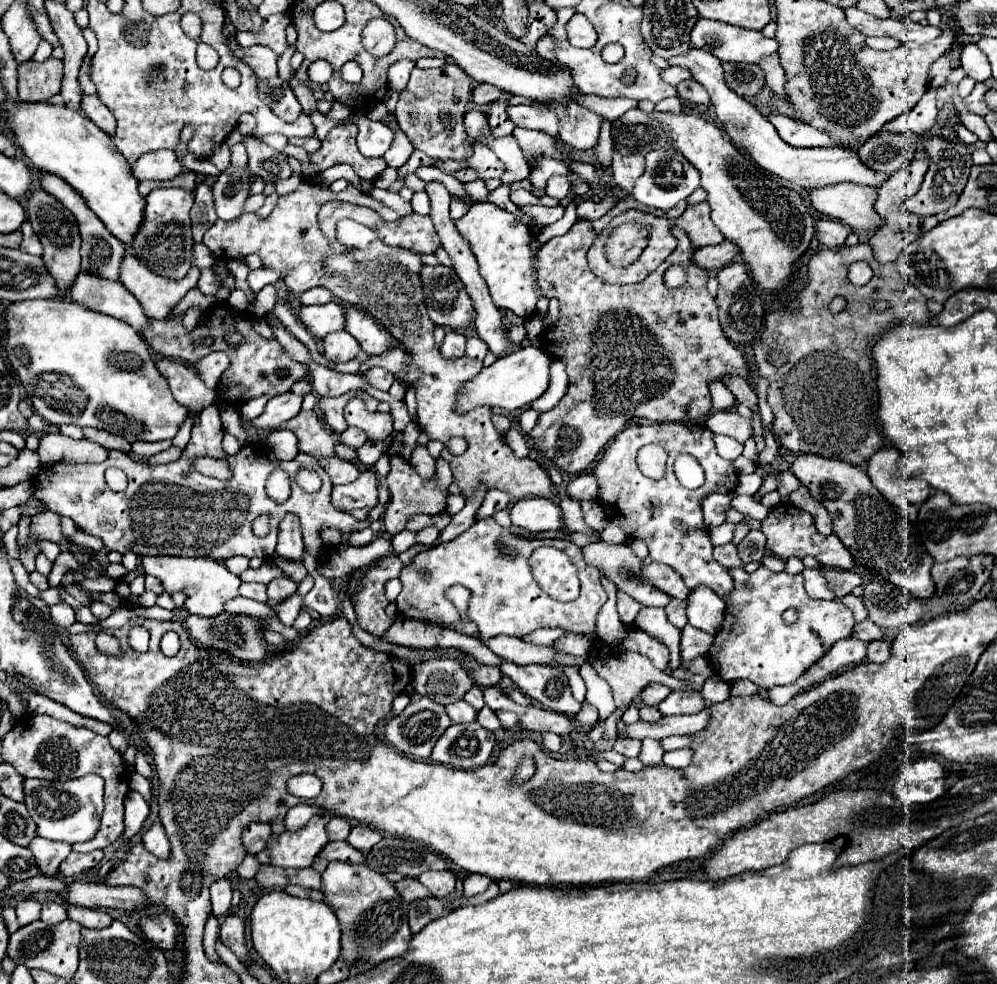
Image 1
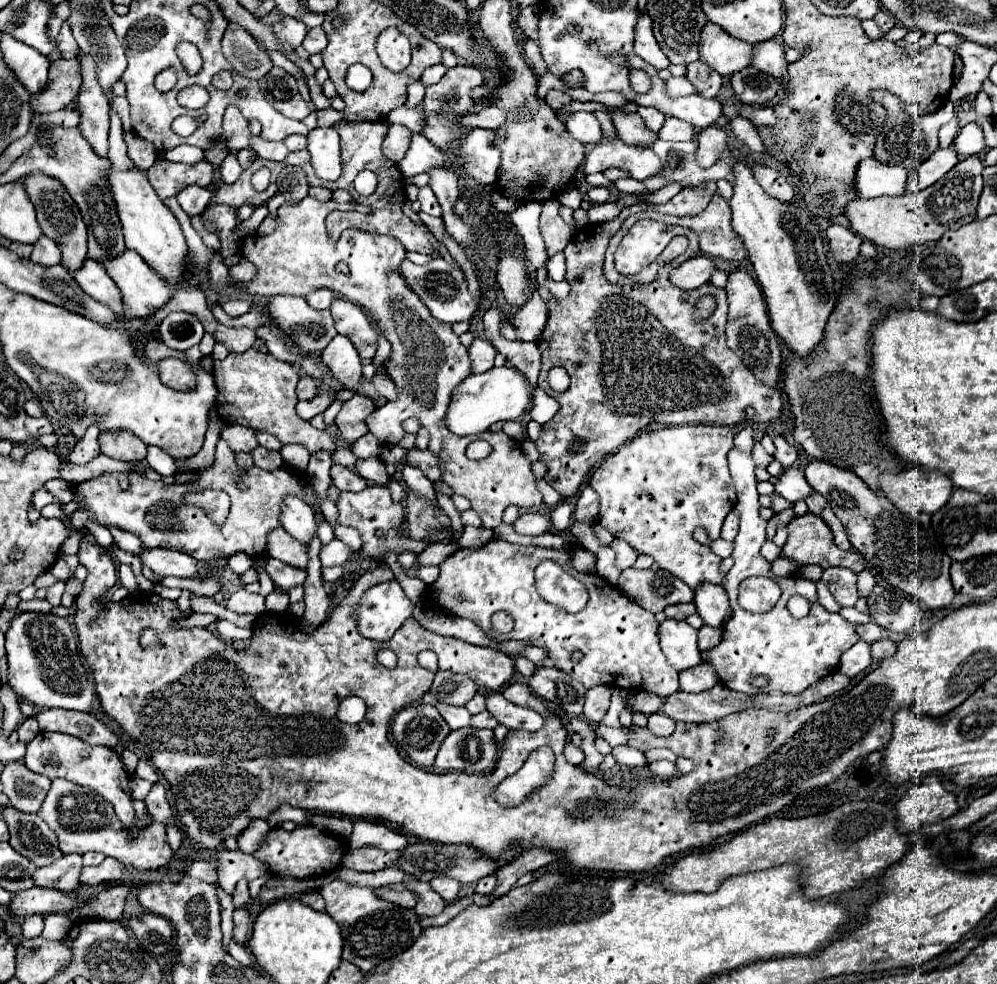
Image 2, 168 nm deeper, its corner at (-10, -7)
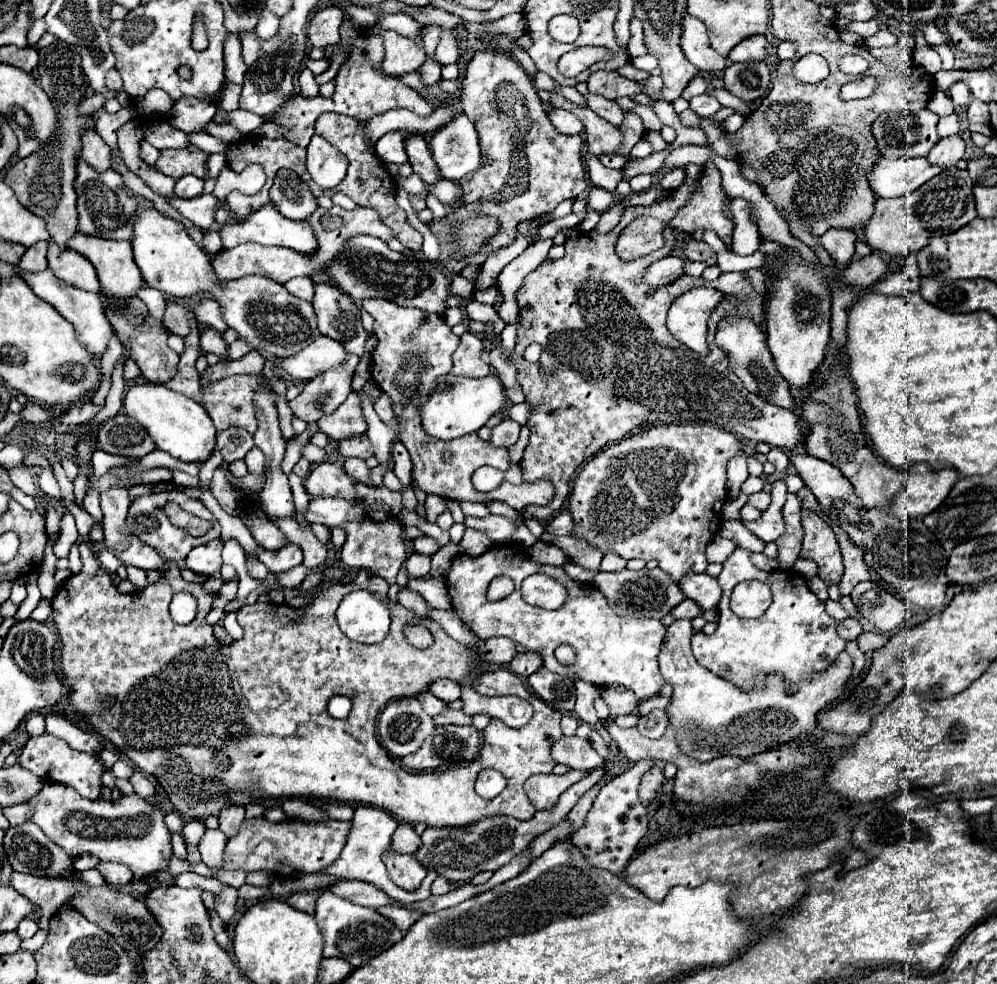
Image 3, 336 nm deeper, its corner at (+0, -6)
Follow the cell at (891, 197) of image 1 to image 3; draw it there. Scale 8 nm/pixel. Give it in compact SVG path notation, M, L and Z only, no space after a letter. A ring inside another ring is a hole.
M956 134L950 138L938 140L936 146L930 150L930 154L926 156L926 160L940 168L952 168L962 156L964 156L964 140L960 134Z

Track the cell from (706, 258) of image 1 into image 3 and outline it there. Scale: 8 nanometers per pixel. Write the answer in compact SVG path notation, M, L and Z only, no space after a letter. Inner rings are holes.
M668 256L648 266L648 270L644 272L644 282L650 286L664 286L664 284L672 284L682 274L684 274L684 260L676 256Z

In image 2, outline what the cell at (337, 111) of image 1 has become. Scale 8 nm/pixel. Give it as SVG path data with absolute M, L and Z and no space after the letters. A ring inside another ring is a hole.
M316 127L308 133L312 167L322 181L336 181L342 175L340 137L334 127Z

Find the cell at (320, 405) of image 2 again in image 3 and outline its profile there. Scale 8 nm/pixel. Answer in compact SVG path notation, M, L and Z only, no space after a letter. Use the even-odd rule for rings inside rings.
M348 354L346 364L342 368L332 368L322 376L312 378L304 386L304 390L292 402L288 402L294 416L308 424L314 424L322 416L332 414L352 392L350 382L358 362L360 362L358 356Z

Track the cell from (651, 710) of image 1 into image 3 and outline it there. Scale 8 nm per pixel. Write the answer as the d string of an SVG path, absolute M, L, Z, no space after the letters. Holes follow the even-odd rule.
M650 712L648 716L640 716L638 720L638 730L642 736L646 738L660 738L664 732L666 732L666 726L668 726L668 716L666 712Z

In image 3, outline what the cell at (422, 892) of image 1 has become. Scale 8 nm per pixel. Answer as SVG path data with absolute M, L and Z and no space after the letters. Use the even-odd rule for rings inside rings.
M340 880L334 886L328 888L330 892L336 892L338 896L344 896L346 900L352 900L354 904L360 906L372 906L372 908L380 908L380 906L388 906L392 900L390 896L380 890L374 884L368 882L356 882L356 880Z

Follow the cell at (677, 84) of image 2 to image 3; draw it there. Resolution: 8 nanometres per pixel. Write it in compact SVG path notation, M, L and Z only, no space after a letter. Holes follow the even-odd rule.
M606 70L594 72L588 78L588 92L600 94L600 96L612 98L612 100L616 100L620 96L634 96L634 94L646 94L646 96L656 96L656 100L666 100L662 90L656 92L640 82L620 76L618 72L606 72Z

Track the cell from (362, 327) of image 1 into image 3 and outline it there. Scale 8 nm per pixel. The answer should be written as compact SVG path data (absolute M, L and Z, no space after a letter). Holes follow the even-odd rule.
M316 284L314 290L312 306L318 318L318 330L324 336L338 340L346 352L364 356L368 334L360 324L358 306L336 286Z

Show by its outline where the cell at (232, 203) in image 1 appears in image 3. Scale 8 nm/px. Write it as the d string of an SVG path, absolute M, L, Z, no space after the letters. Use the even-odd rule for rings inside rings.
M202 194L198 198L192 200L180 200L180 198L172 198L170 204L188 220L192 220L202 232L212 230L214 226L214 214L216 210L222 206L220 200L216 200L212 194Z

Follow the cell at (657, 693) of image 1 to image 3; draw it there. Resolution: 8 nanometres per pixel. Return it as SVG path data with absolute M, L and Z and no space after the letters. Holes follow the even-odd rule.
M624 686L602 688L602 698L608 704L612 718L622 716L622 714L634 714L638 710L638 704L640 704L636 694Z

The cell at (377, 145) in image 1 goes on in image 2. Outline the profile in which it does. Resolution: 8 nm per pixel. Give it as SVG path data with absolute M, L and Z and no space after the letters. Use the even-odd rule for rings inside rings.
M390 125L390 131L382 143L382 151L390 161L402 161L408 147L410 147L412 131L404 125Z

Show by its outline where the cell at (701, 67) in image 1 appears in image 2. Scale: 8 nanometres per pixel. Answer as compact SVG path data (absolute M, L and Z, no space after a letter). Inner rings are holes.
M872 157L858 165L856 191L862 199L872 199L880 195L904 195L908 179L912 175L914 169L908 171L902 165L886 165Z

